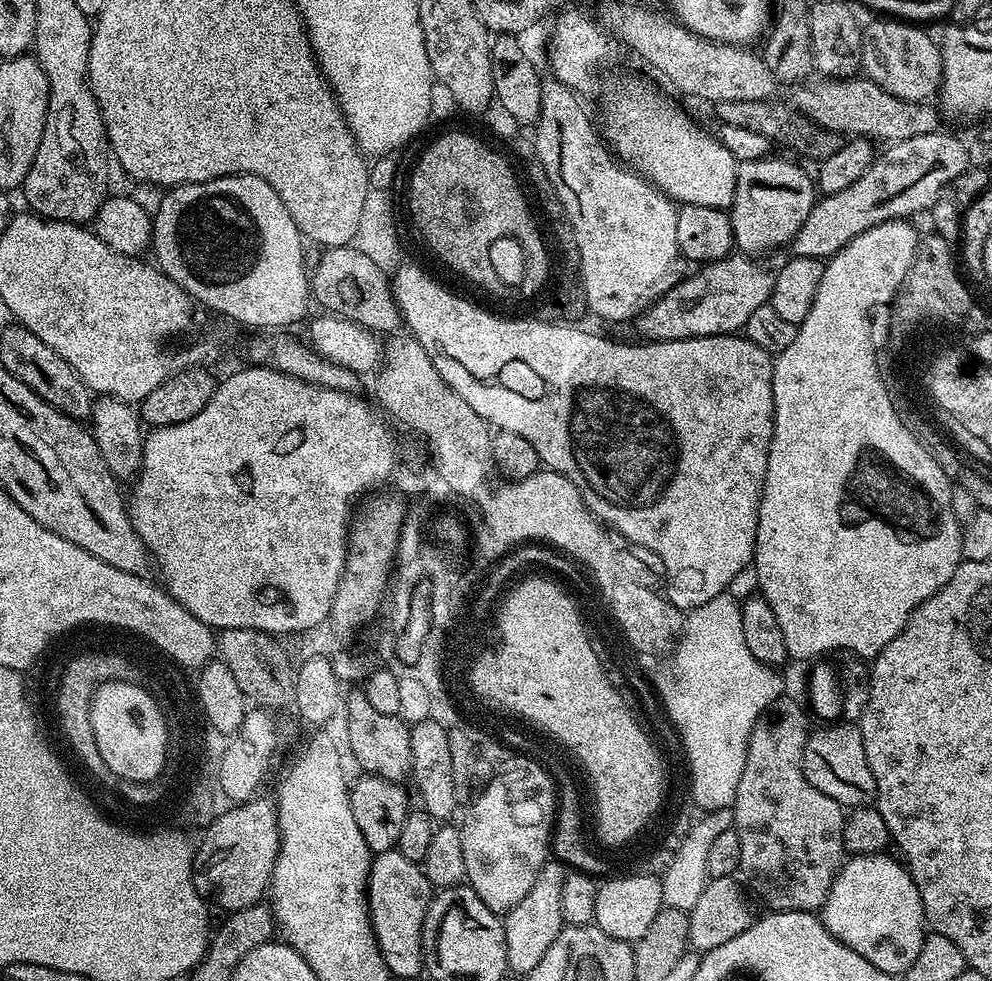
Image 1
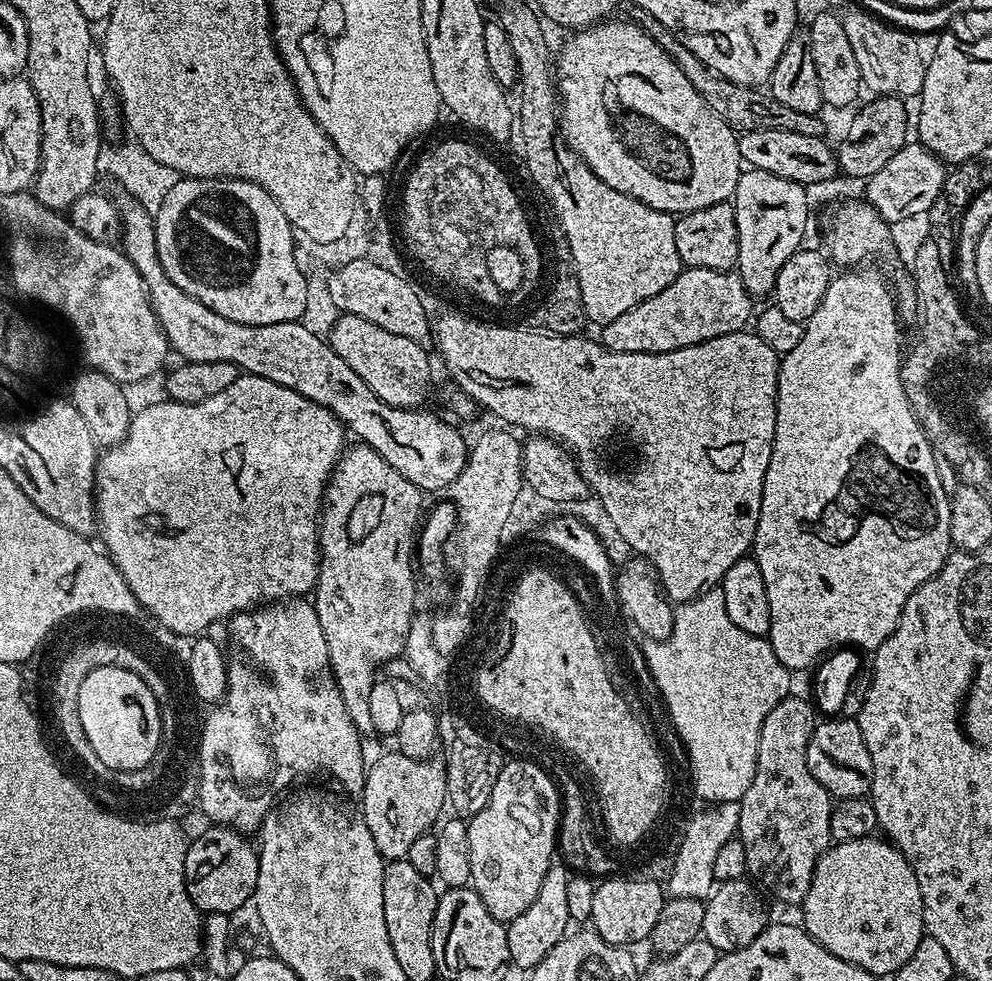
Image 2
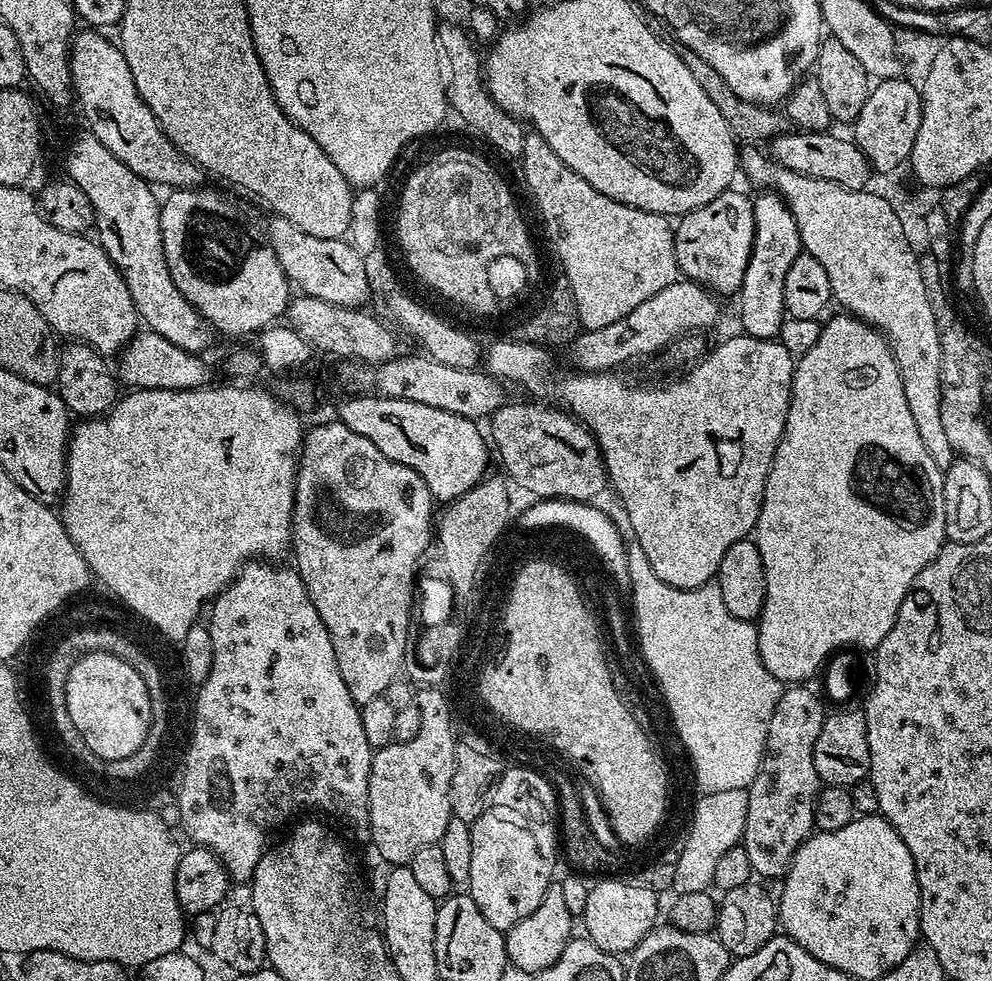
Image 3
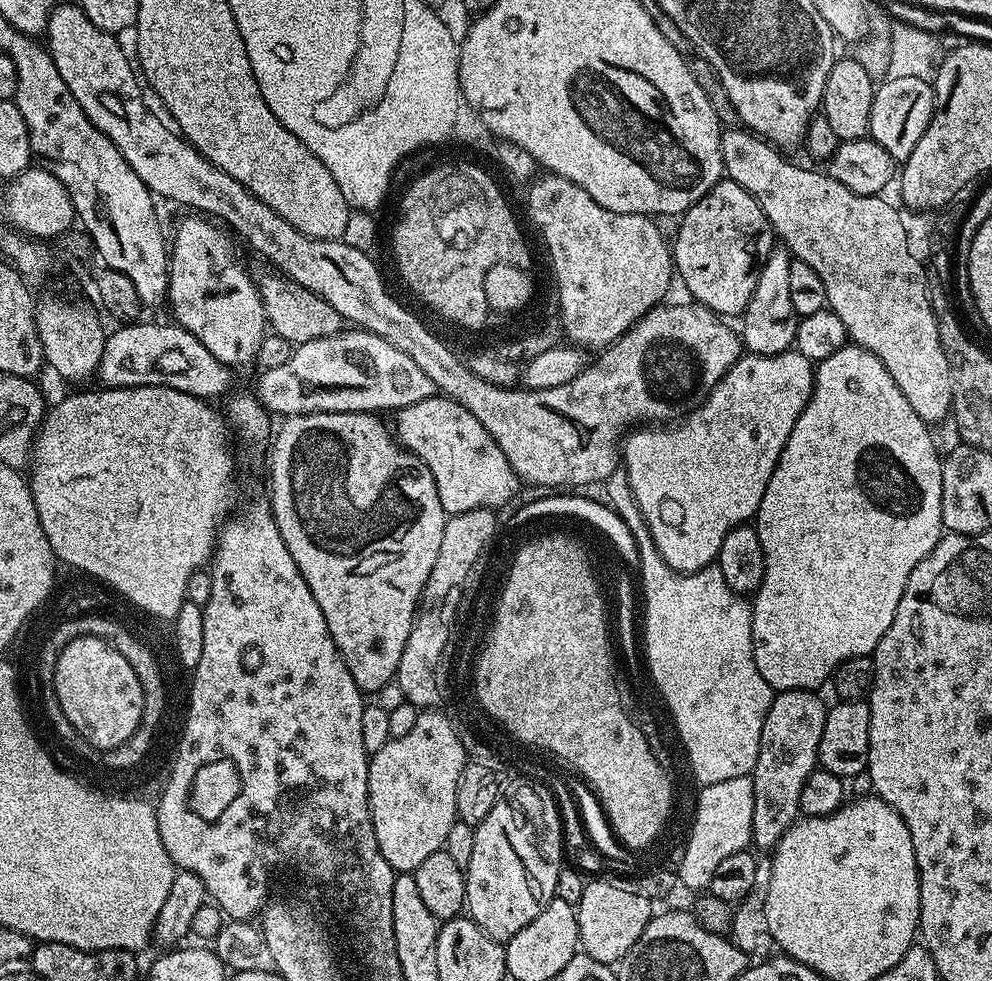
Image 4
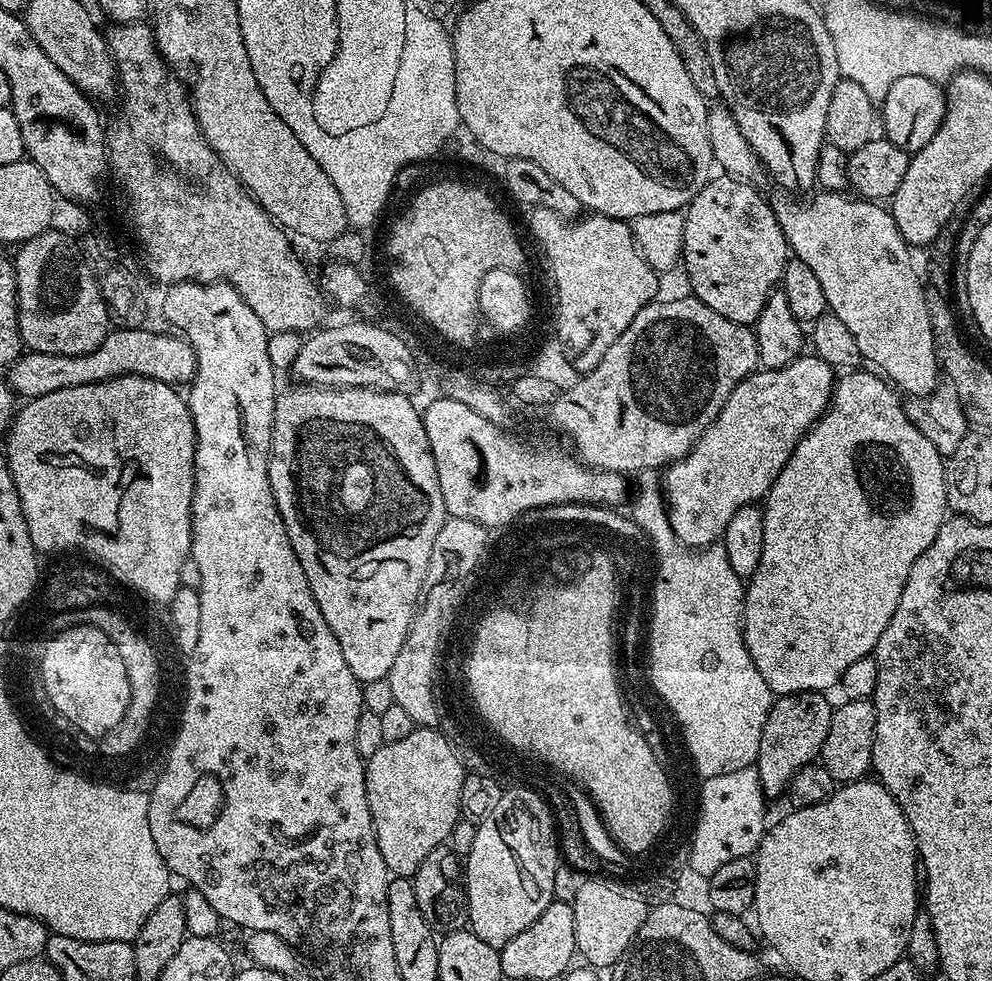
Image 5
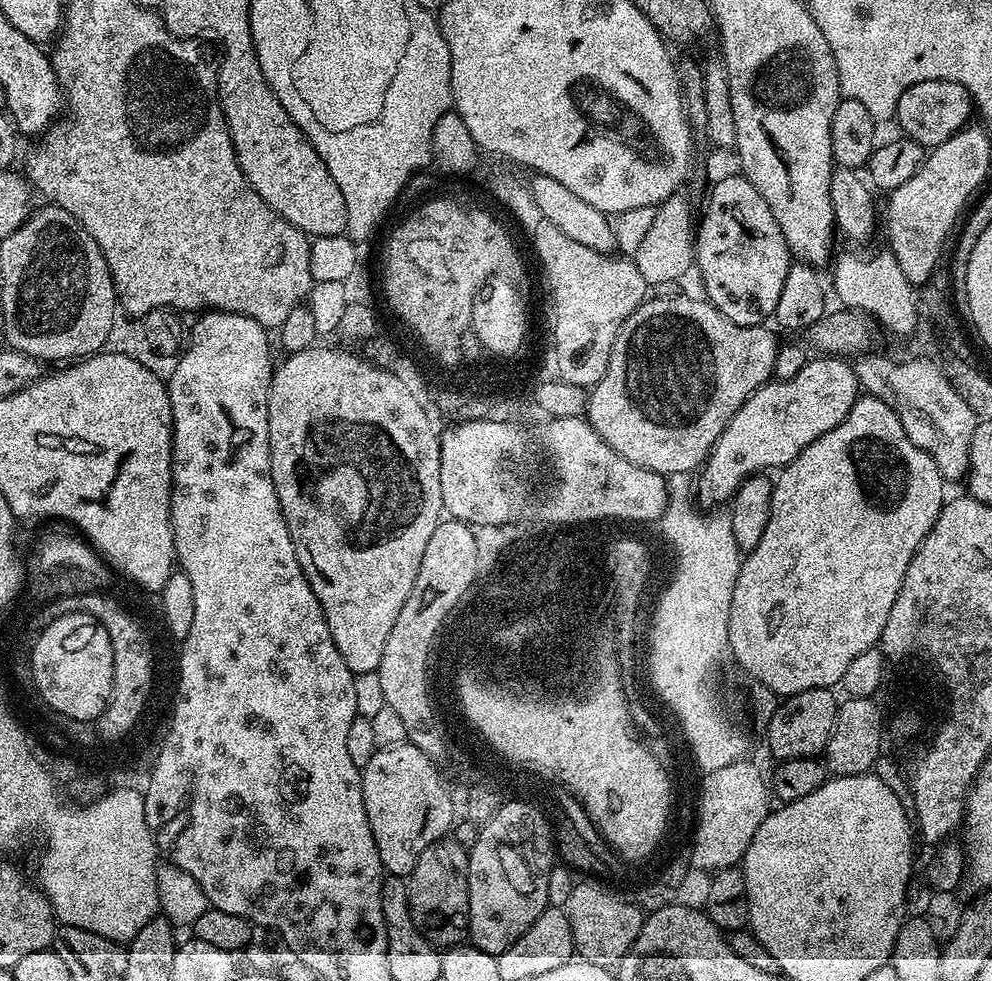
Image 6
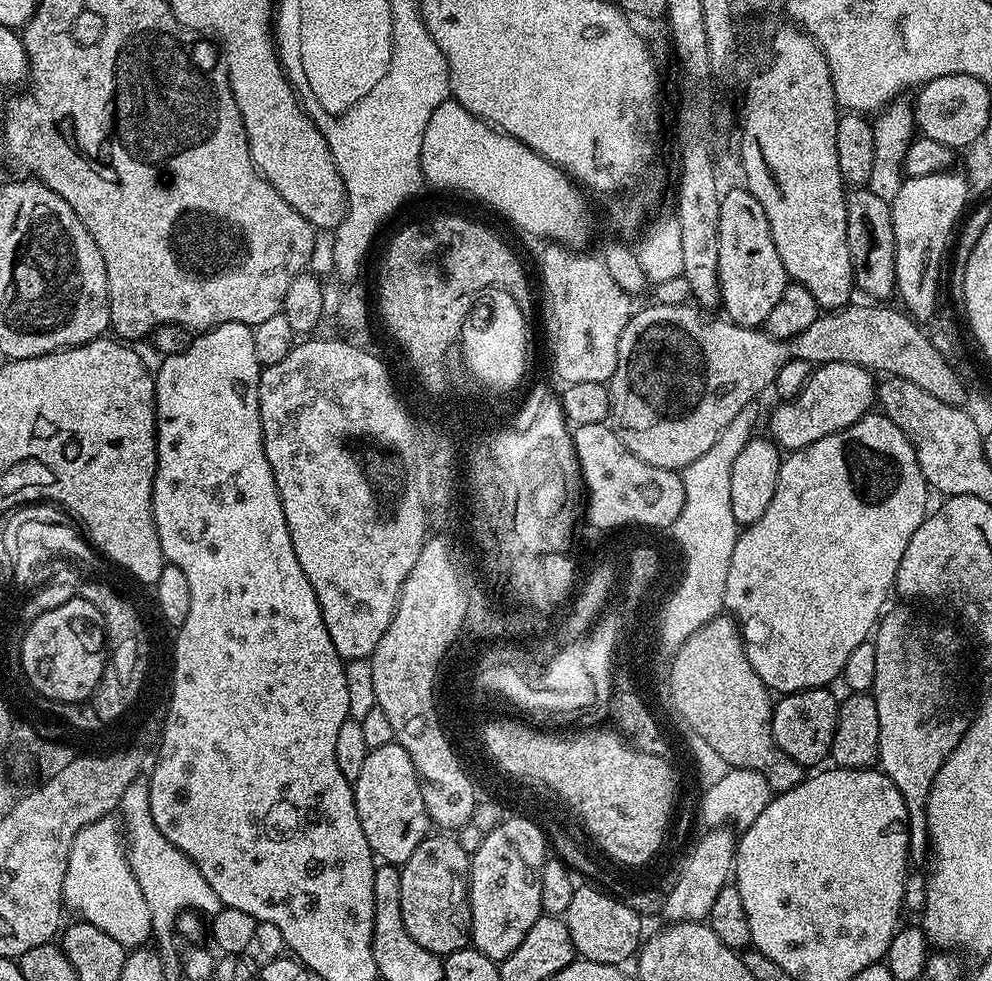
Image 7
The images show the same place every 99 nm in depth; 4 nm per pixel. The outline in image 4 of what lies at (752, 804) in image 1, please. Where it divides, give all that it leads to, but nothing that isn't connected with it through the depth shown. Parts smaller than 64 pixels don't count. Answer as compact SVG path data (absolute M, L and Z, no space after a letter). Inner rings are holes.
M806 688L777 691L766 722L762 722L758 762L751 775L754 784L752 844L755 847L775 849L788 827L800 816L802 786L806 786L806 778L818 767L818 746L822 742L822 726L826 726L828 717L826 704L816 695L815 691Z

